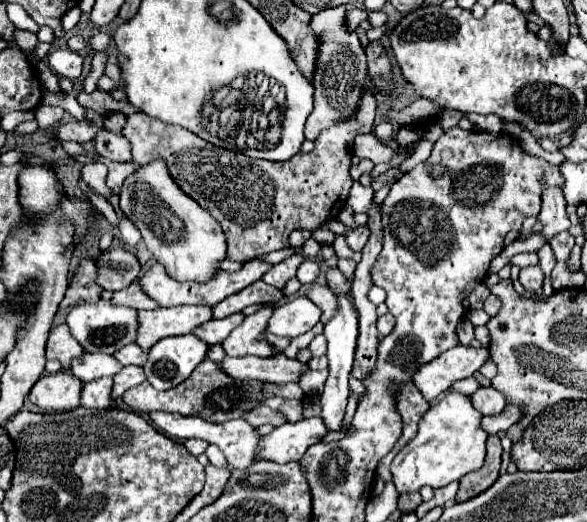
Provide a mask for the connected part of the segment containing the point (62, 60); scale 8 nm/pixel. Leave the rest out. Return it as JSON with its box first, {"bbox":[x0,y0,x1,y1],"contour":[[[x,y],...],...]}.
{"bbox":[47,48,83,80],"contour":[[[53,48],[47,56],[47,64],[57,76],[75,80],[81,74],[83,58],[77,52],[69,50],[69,48]]]}

